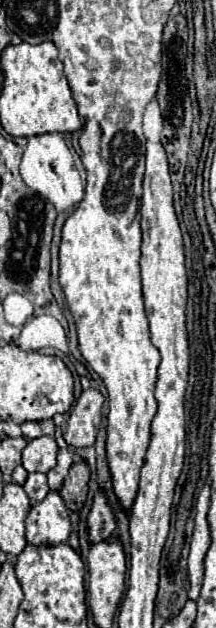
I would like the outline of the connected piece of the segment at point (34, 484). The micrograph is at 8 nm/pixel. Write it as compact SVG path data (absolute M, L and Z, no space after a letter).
M30 473L24 483L24 491L32 501L40 503L50 493L48 483L46 483L46 475L44 473Z

